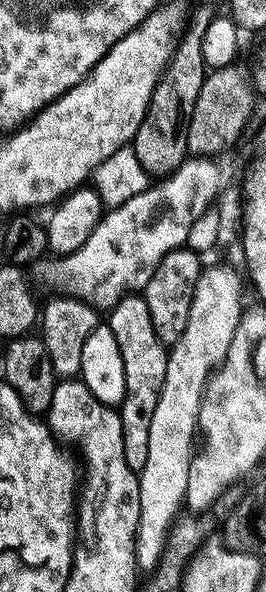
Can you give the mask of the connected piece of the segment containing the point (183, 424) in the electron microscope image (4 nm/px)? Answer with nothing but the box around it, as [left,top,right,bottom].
[136,267,245,569]

